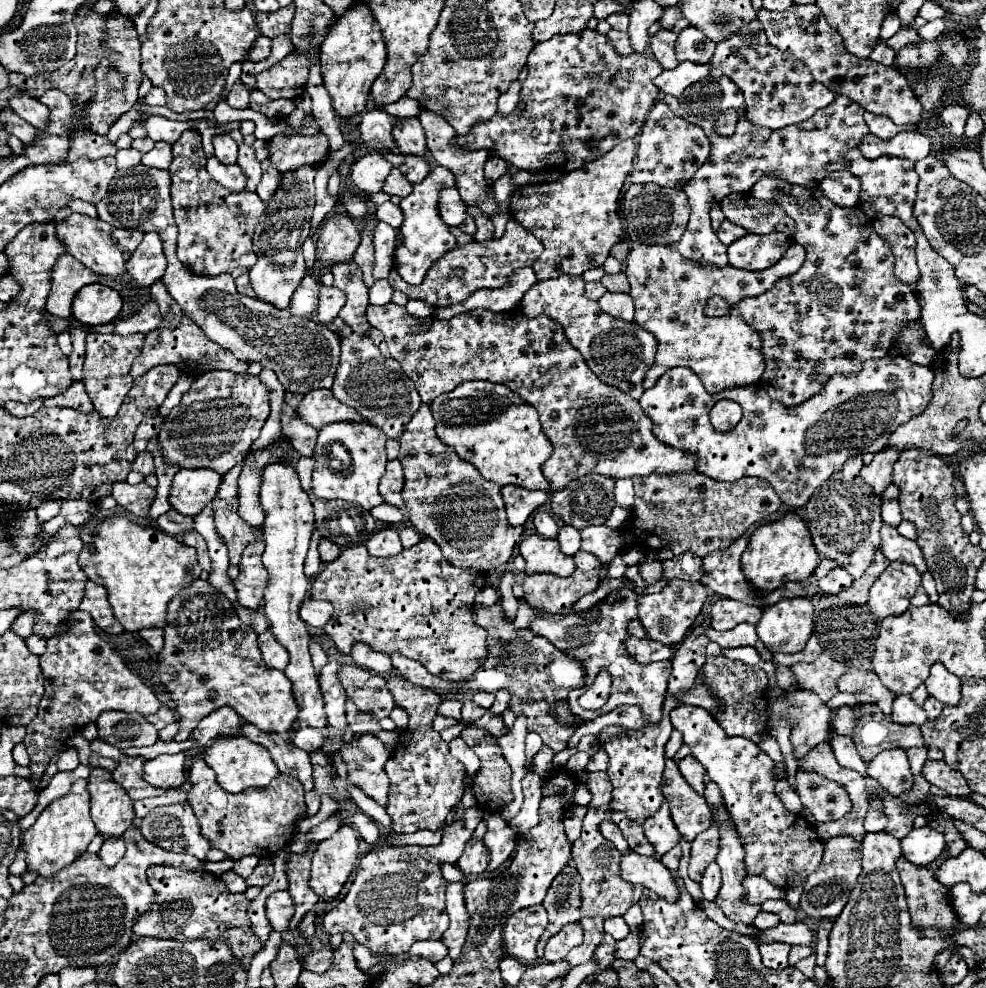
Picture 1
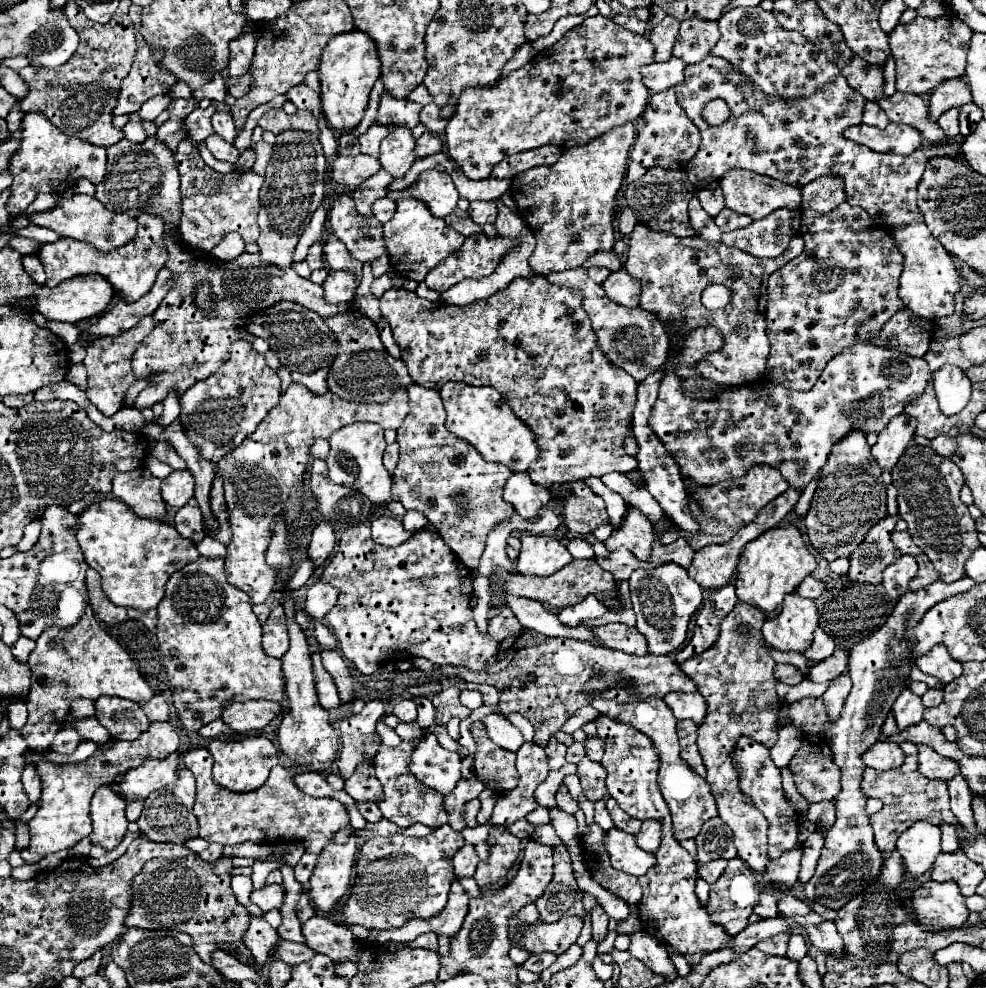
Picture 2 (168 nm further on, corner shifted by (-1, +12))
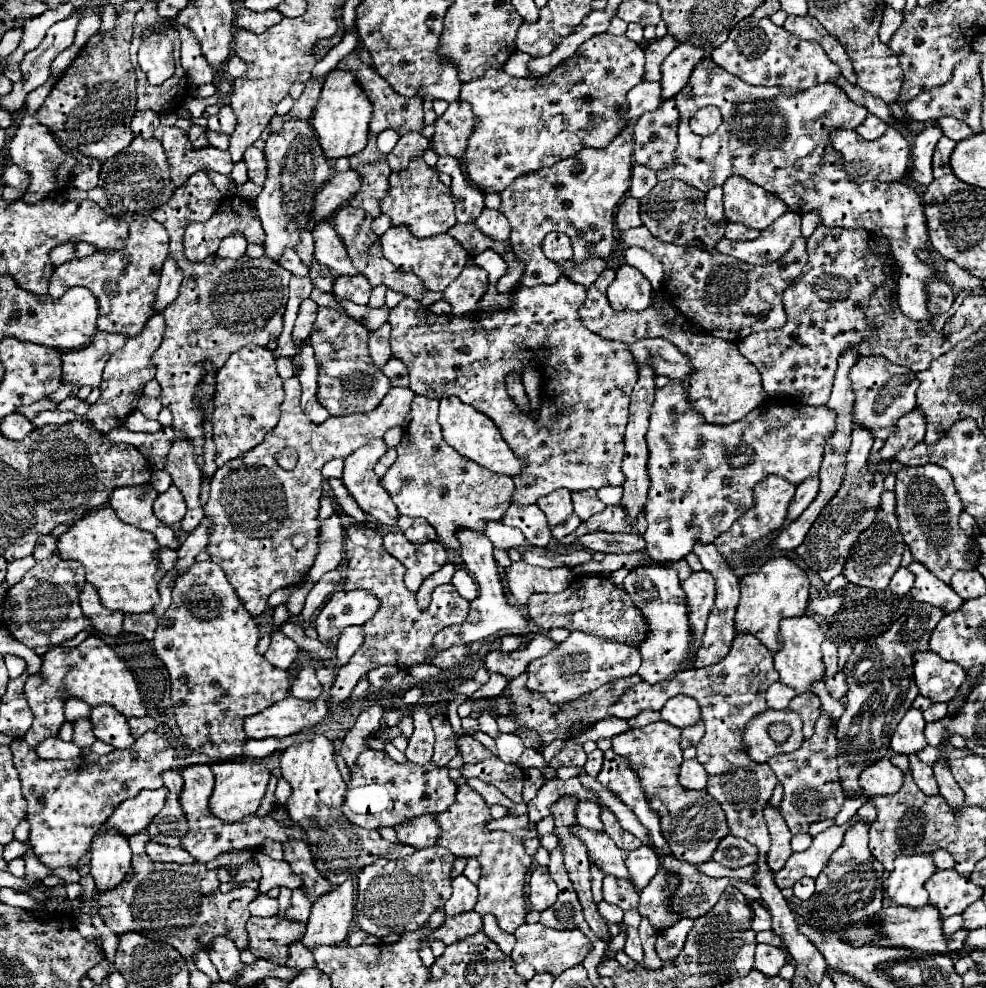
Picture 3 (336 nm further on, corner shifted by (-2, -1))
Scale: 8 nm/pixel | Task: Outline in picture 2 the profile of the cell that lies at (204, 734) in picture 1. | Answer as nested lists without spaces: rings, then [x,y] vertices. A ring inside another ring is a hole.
[[[248,701],[248,703],[226,703],[222,707],[222,721],[236,733],[246,733],[246,731],[258,731],[262,727],[266,727],[274,715],[282,713],[284,707],[282,705],[274,705],[272,701]]]

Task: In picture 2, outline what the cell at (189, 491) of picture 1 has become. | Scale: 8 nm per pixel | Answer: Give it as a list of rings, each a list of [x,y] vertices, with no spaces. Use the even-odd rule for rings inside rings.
[[[188,469],[172,471],[162,481],[162,499],[172,507],[184,507],[194,497],[194,485],[194,475]]]

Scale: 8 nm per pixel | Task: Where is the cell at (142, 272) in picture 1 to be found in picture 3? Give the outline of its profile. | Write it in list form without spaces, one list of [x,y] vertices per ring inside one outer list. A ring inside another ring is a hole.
[[[141,218],[129,222],[127,246],[117,252],[97,250],[87,258],[77,258],[75,262],[65,262],[55,268],[49,282],[49,296],[61,298],[73,286],[89,288],[99,300],[99,330],[111,334],[123,334],[133,338],[143,332],[147,320],[155,314],[153,302],[157,298],[159,272],[169,254],[169,236],[159,222],[153,218]]]

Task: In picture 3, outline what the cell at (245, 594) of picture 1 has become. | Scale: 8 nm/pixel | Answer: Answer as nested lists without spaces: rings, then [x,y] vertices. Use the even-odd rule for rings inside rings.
[[[297,376],[283,382],[283,392],[281,420],[275,430],[255,450],[241,454],[215,472],[211,494],[203,508],[211,524],[205,552],[223,568],[251,616],[259,616],[265,610],[267,598],[275,590],[301,584],[315,562],[321,532],[317,522],[319,498],[323,494],[321,468],[329,460],[353,454],[373,438],[383,438],[389,428],[401,426],[415,396],[409,388],[391,388],[383,402],[367,414],[329,418],[323,424],[313,424],[299,408]],[[289,446],[299,452],[299,462],[291,472],[275,462],[275,452]]]

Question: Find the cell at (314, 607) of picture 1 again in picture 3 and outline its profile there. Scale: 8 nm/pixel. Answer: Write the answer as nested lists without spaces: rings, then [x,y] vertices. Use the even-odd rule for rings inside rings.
[[[367,590],[335,592],[315,618],[319,640],[331,640],[333,636],[339,636],[347,626],[361,626],[369,622],[377,610],[379,598]]]

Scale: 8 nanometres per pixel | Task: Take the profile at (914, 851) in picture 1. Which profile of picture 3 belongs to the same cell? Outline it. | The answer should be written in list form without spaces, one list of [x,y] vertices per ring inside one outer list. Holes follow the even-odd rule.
[[[901,854],[895,860],[895,870],[887,876],[885,894],[899,906],[921,908],[927,904],[925,882],[935,872],[931,854]]]

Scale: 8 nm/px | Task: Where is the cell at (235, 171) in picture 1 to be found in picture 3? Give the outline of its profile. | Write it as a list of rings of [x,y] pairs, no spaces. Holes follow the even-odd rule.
[[[159,126],[155,130],[155,138],[163,142],[171,180],[177,188],[185,186],[191,174],[199,170],[211,170],[219,174],[231,174],[233,170],[233,162],[227,150],[215,150],[213,146],[195,150],[187,138],[187,132],[177,126]]]

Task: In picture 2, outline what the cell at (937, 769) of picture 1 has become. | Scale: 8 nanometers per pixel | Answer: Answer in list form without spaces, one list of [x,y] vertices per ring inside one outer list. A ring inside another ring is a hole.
[[[928,745],[918,747],[918,769],[930,779],[950,781],[954,775],[960,773],[960,765],[948,757],[942,757]]]

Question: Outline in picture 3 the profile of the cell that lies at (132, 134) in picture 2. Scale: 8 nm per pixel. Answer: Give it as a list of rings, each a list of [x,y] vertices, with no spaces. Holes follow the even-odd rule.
[[[143,110],[143,112],[137,112],[133,122],[131,122],[131,130],[135,132],[135,136],[141,136],[141,138],[151,138],[155,128],[159,126],[159,114],[151,112],[151,110]]]

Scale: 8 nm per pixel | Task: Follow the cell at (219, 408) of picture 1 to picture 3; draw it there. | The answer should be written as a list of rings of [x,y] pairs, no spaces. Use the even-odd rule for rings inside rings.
[[[255,344],[243,346],[223,364],[223,368],[217,372],[217,396],[213,414],[217,466],[223,466],[225,462],[261,444],[265,434],[277,426],[279,408],[283,402],[281,382],[283,380],[277,374],[271,350]]]

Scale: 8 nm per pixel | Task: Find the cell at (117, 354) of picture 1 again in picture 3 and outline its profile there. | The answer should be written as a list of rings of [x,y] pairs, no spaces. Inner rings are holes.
[[[155,314],[155,318],[151,318],[151,322],[147,322],[147,330],[143,330],[143,334],[139,334],[139,338],[127,340],[127,344],[121,350],[117,350],[111,356],[111,360],[107,362],[105,372],[103,372],[103,382],[101,382],[101,396],[93,406],[89,406],[89,410],[85,414],[85,420],[91,422],[99,432],[107,434],[113,428],[119,428],[125,422],[125,418],[131,412],[135,412],[137,402],[143,396],[145,384],[155,378],[155,364],[153,364],[151,356],[161,344],[163,330],[165,330],[165,320],[161,314]]]

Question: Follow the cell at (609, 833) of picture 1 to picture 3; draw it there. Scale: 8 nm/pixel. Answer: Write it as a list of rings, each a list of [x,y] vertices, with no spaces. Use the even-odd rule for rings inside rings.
[[[585,800],[585,802],[579,802],[577,808],[575,808],[575,818],[577,818],[577,824],[583,826],[583,828],[591,828],[591,830],[603,830],[603,822],[599,822],[599,814],[601,814],[601,806],[597,802],[591,802],[591,800]]]

